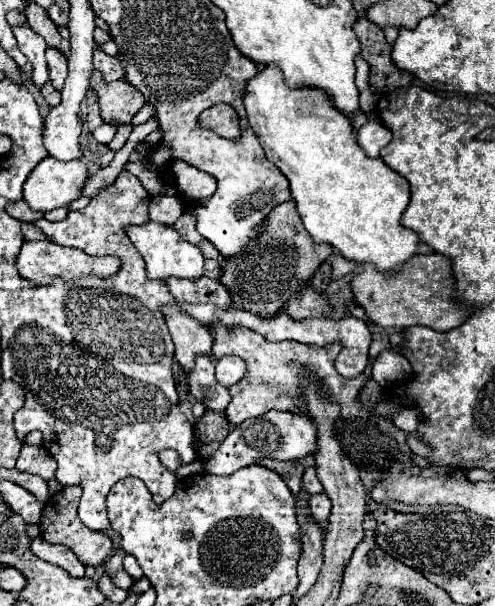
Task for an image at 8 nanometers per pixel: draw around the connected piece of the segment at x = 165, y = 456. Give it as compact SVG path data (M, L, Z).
M164 449L164 451L160 451L160 461L162 461L162 465L168 467L170 471L176 471L178 465L182 463L182 461L180 461L180 455L178 455L176 451L172 451L172 449Z

